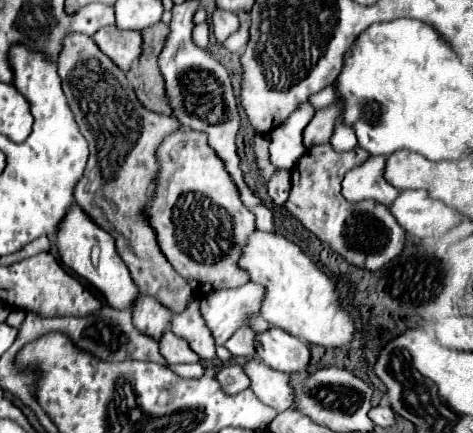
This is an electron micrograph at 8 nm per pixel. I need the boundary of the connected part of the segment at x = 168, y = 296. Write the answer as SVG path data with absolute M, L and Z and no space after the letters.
M74 32L62 40L58 56L58 74L68 106L74 112L82 136L88 140L90 158L84 176L74 188L76 204L116 240L116 250L128 266L140 294L158 298L172 312L184 310L192 296L188 282L174 272L156 244L156 234L142 216L144 200L152 192L158 172L156 148L166 134L180 128L174 116L164 116L146 110L126 80L124 72L100 52L96 42Z

